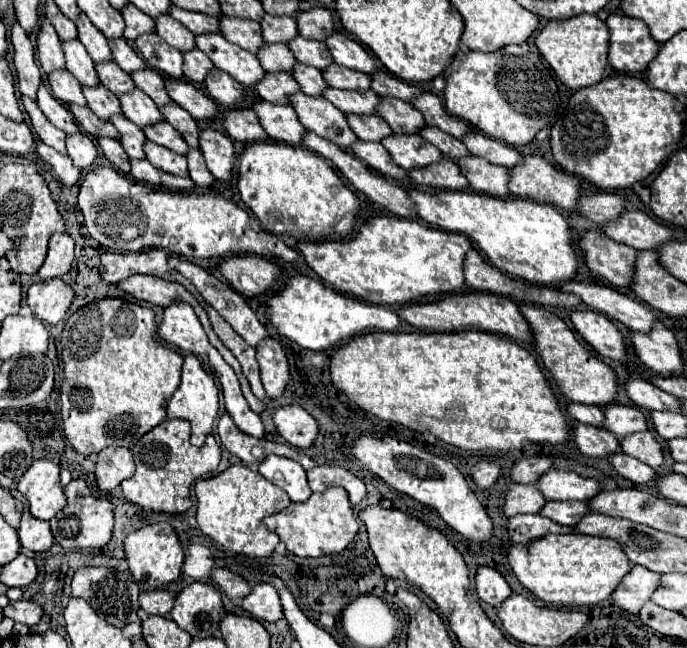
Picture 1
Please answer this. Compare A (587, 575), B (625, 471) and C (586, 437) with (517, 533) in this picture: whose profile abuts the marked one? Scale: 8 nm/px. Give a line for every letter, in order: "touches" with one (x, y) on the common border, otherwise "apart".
A: touches (540, 537)
B: apart
C: apart

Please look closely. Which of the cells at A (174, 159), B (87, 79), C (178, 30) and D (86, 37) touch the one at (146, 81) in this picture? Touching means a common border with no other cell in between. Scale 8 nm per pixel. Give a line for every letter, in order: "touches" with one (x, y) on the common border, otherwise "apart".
A: apart
B: apart
C: apart
D: apart

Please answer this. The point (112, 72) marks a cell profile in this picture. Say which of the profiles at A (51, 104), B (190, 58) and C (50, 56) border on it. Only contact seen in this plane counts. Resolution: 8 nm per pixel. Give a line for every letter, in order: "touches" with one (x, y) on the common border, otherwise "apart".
A: apart
B: apart
C: apart

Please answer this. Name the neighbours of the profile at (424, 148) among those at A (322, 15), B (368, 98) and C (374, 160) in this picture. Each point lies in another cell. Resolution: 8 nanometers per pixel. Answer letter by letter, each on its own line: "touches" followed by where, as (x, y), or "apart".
A: apart
B: apart
C: touches (392, 158)

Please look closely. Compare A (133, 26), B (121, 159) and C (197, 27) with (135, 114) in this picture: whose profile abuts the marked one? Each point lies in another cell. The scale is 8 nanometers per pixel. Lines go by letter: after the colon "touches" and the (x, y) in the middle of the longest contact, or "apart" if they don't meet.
A: apart
B: apart
C: apart

